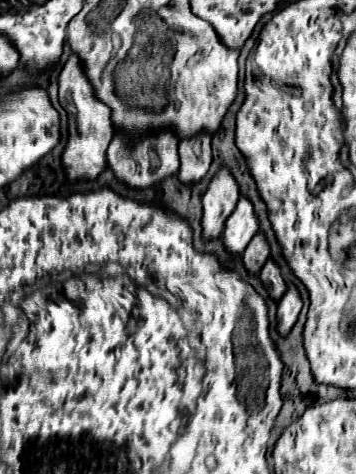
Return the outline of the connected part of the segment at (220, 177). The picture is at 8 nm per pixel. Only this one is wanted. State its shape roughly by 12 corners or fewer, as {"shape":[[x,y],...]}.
{"shape":[[221,169],[203,195],[201,235],[219,239],[239,189]]}

